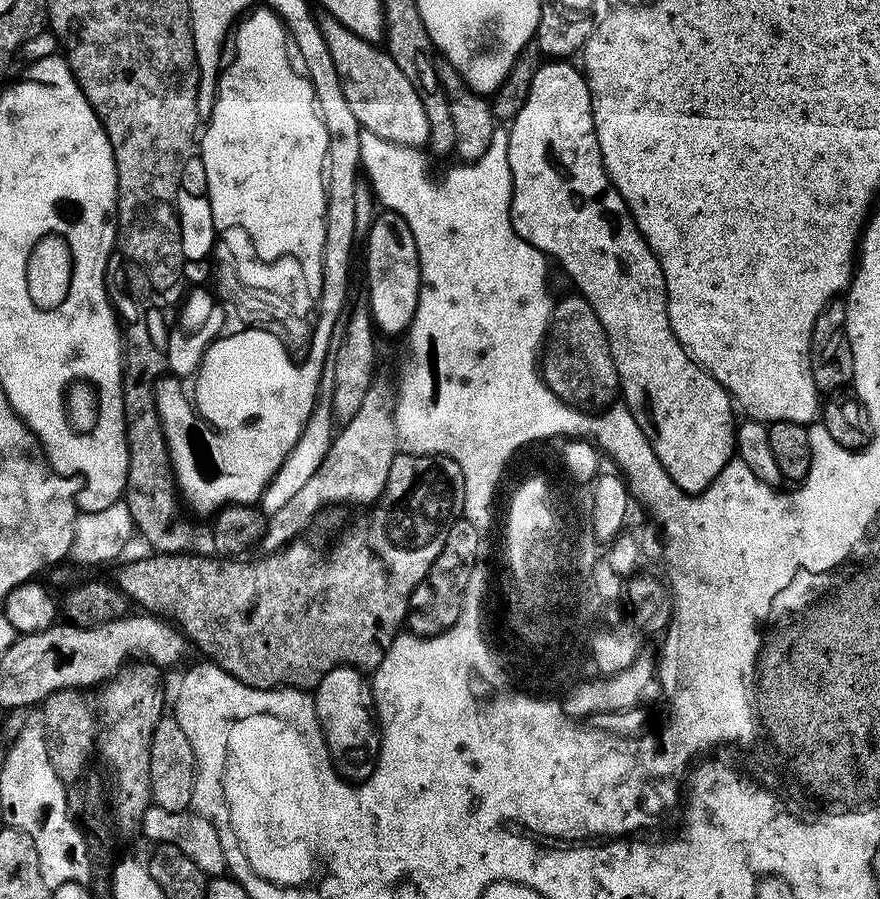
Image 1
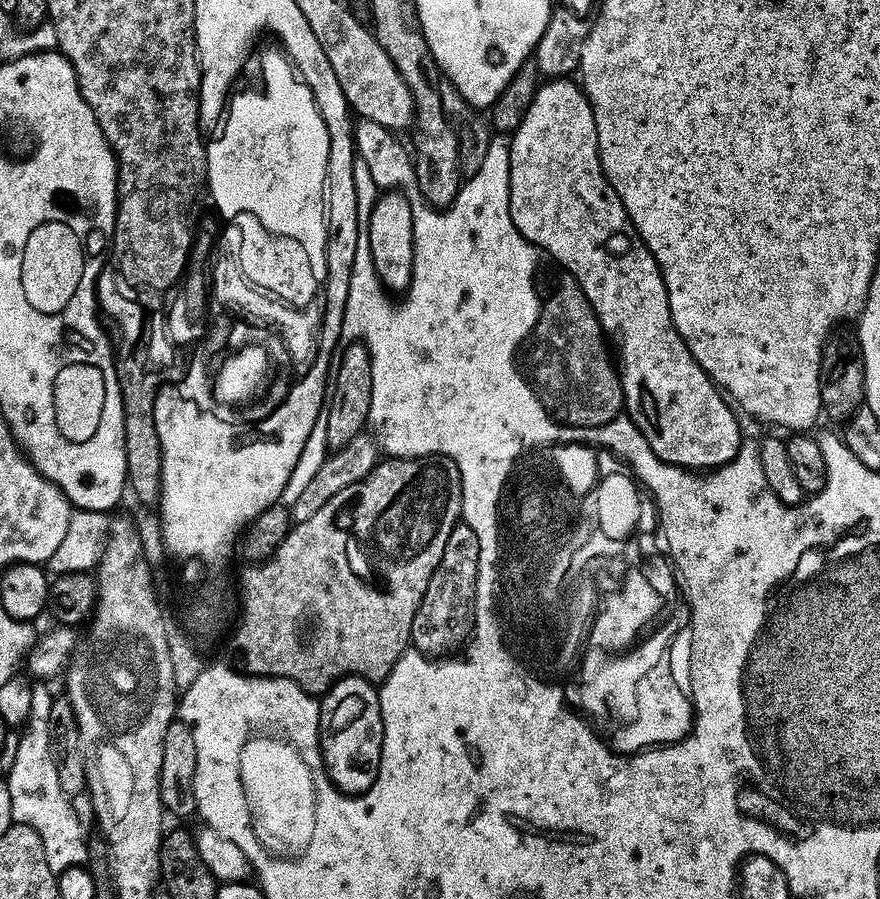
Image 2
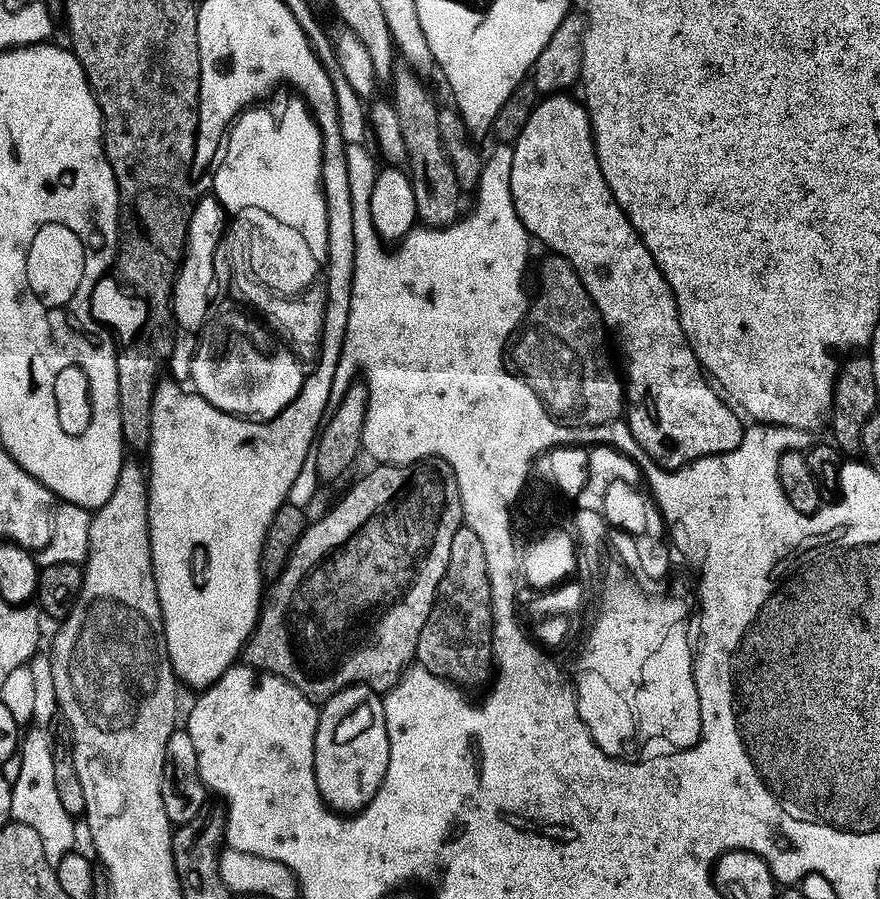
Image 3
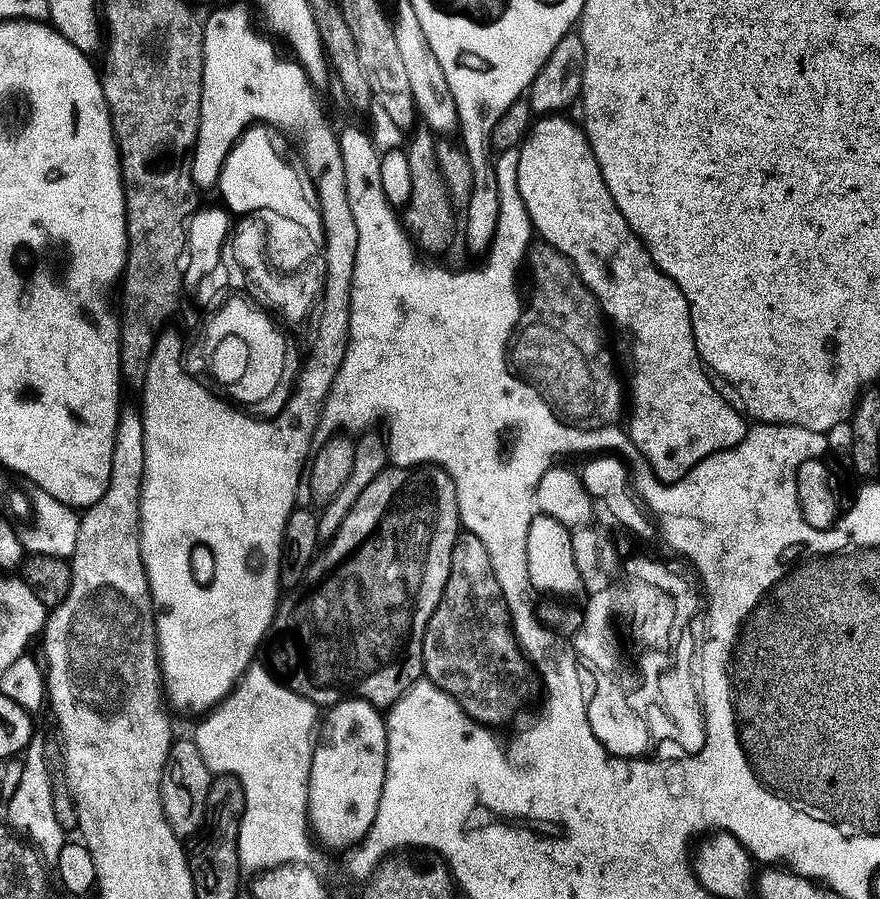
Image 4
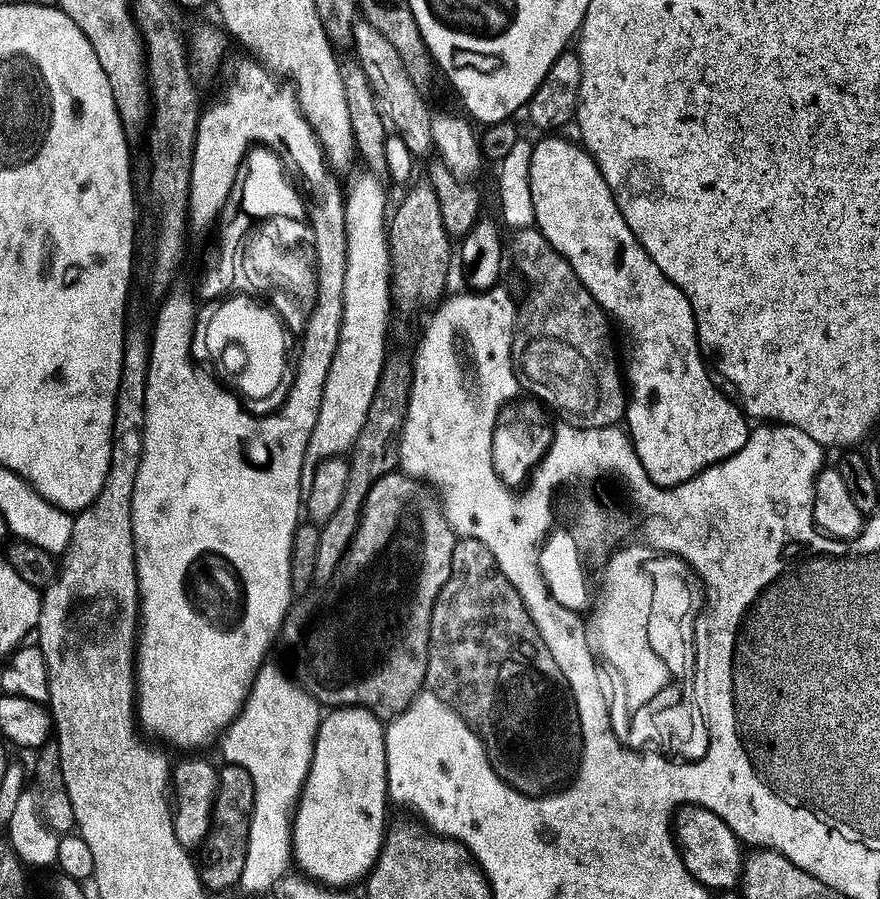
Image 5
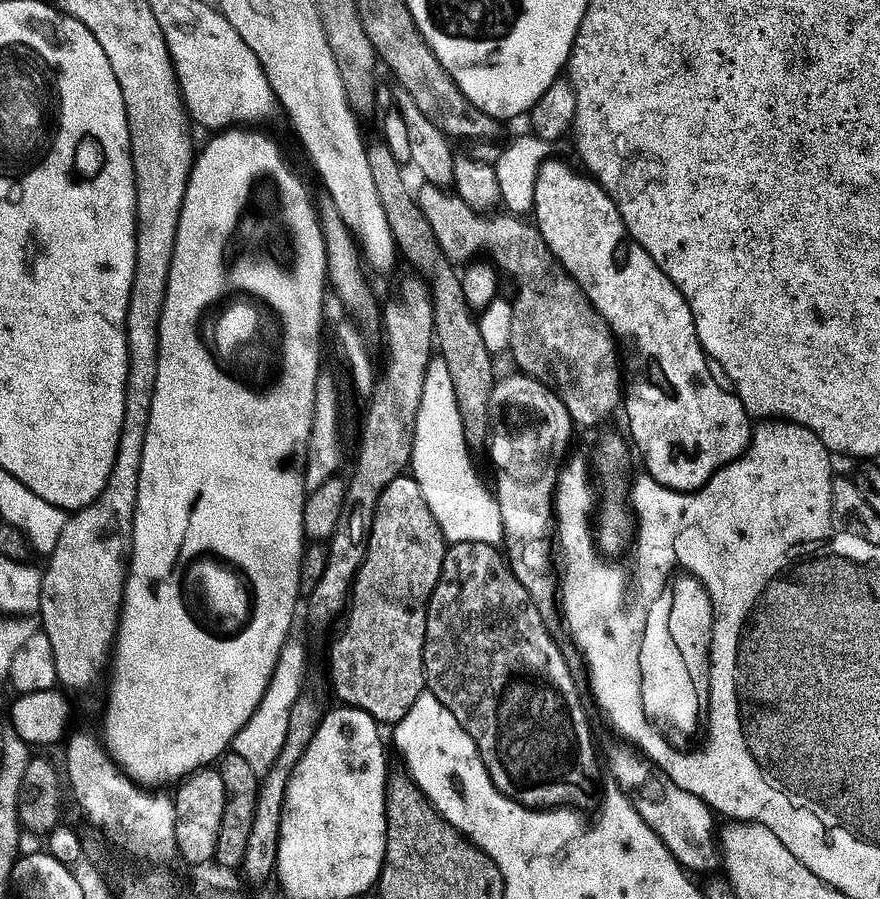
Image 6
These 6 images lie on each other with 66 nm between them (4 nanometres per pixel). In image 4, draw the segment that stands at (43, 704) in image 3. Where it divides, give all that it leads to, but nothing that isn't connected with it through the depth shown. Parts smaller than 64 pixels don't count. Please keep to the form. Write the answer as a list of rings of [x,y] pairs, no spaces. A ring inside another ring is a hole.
[[[40,734],[33,735],[30,746],[23,757],[22,782],[18,790],[8,800],[8,817],[6,822],[10,828],[24,837],[40,853],[41,860],[48,866],[55,866],[59,855],[68,843],[68,834],[56,816],[53,771],[48,764],[46,740]]]

